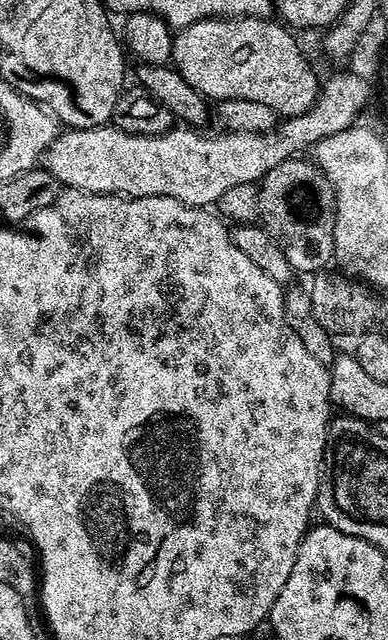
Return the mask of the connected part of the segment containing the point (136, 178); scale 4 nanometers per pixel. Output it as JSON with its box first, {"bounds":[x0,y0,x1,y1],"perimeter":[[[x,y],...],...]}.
{"bounds":[43,73,369,207],"perimeter":[[[337,73],[334,75],[334,77],[329,77],[326,79],[324,78],[323,84],[320,86],[319,92],[317,94],[317,101],[315,104],[313,104],[312,108],[308,110],[303,116],[301,117],[290,117],[288,119],[282,120],[280,124],[278,124],[276,127],[269,130],[268,133],[230,133],[228,131],[220,131],[221,133],[205,133],[209,131],[202,131],[200,128],[197,127],[174,127],[169,130],[167,130],[166,133],[159,134],[158,137],[155,135],[139,135],[138,133],[128,133],[127,131],[123,131],[122,129],[118,129],[116,124],[110,123],[108,125],[101,125],[97,129],[70,129],[66,128],[64,131],[58,132],[57,137],[52,141],[52,143],[49,145],[49,149],[44,155],[43,158],[43,167],[48,171],[51,175],[55,175],[55,179],[62,185],[64,188],[67,189],[82,189],[84,193],[111,193],[114,195],[120,195],[122,197],[154,197],[155,195],[163,195],[164,197],[170,197],[171,199],[179,199],[184,203],[184,205],[200,205],[202,207],[209,207],[212,206],[214,203],[216,203],[220,197],[223,195],[225,191],[230,190],[231,188],[236,187],[237,184],[251,184],[251,183],[257,183],[260,182],[262,177],[265,177],[267,175],[267,171],[271,171],[275,167],[279,167],[279,163],[283,163],[284,161],[288,161],[290,159],[296,158],[303,149],[308,150],[310,147],[317,144],[318,141],[321,140],[322,137],[330,137],[331,135],[335,135],[339,131],[343,131],[344,129],[352,129],[354,126],[358,124],[357,116],[360,115],[361,112],[365,109],[365,104],[367,104],[369,101],[369,85],[367,82],[364,81],[363,78],[360,77],[357,73]]]}

